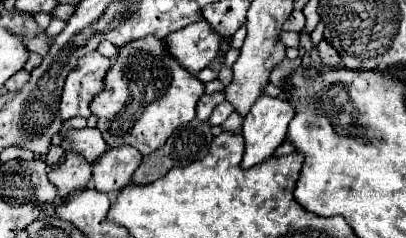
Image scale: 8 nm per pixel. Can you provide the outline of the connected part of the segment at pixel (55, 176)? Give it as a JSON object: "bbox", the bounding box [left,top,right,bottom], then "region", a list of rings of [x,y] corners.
{"bbox":[49,150,91,202],"region":[[[71,150],[65,154],[65,162],[59,164],[57,170],[49,172],[49,180],[59,188],[59,196],[57,196],[59,202],[69,192],[87,186],[87,182],[91,180],[91,164],[81,154]]]}

